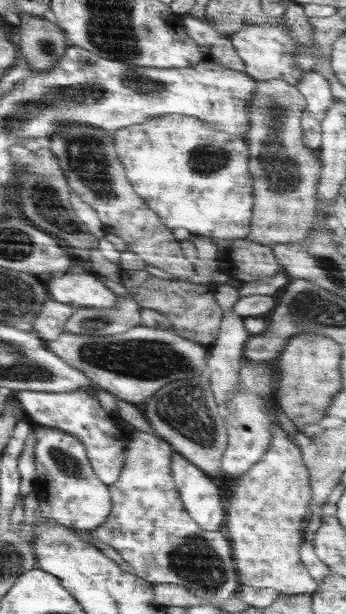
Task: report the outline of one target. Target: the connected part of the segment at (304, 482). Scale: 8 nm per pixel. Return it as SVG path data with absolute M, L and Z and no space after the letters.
M280 422L271 430L269 447L245 473L233 479L232 489L224 497L225 523L240 587L274 589L282 595L314 593L317 583L300 560L301 526L312 500L311 470Z

